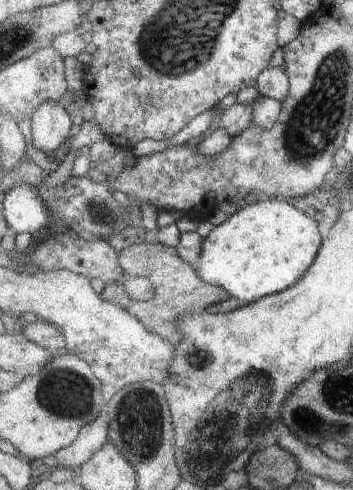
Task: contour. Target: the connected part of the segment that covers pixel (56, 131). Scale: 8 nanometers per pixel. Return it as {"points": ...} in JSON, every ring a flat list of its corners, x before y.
{"points":[[46,100,33,117,35,146,50,160,60,164,72,140,74,120,60,100]]}

